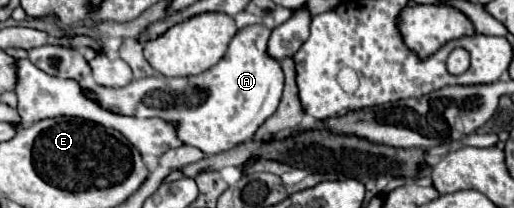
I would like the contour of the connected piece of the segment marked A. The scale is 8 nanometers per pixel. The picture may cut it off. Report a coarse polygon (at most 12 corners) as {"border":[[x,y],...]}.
{"border":[[264,23],[200,75],[96,85],[104,109],[158,117],[206,155],[248,141],[284,73]]}

